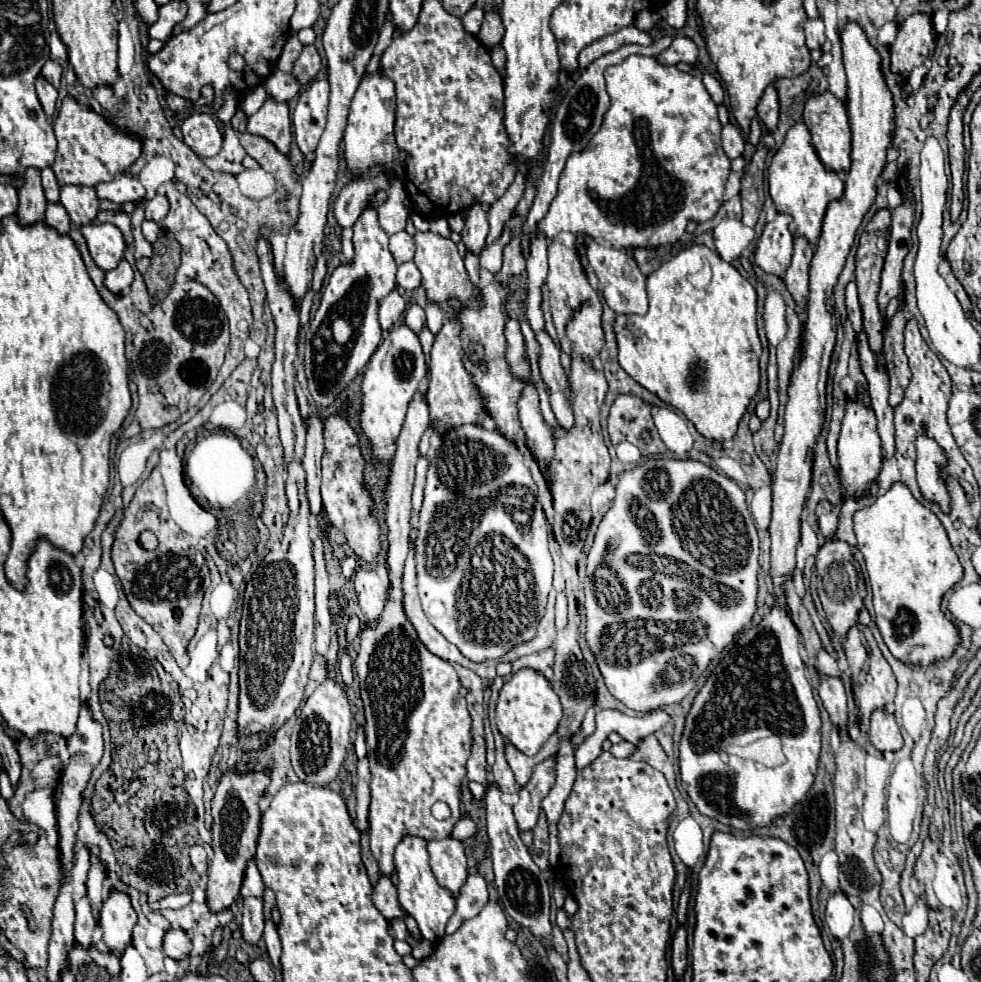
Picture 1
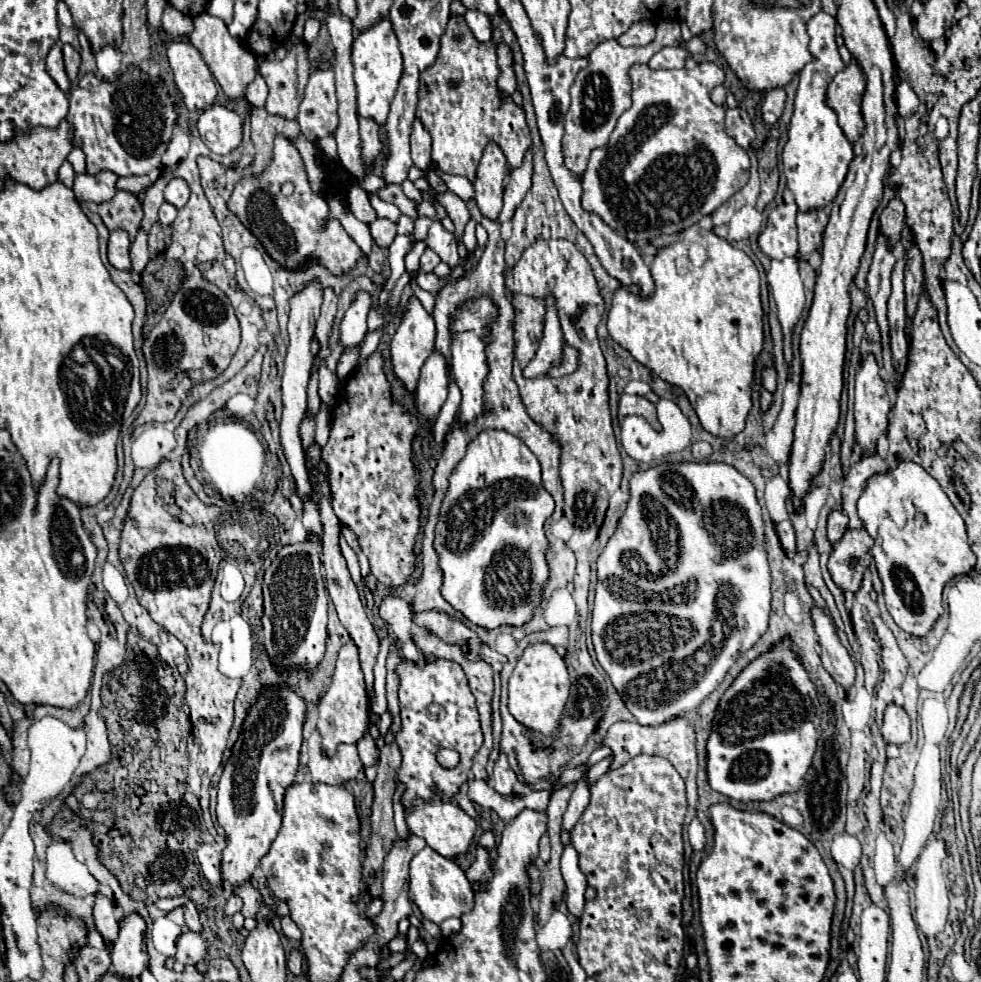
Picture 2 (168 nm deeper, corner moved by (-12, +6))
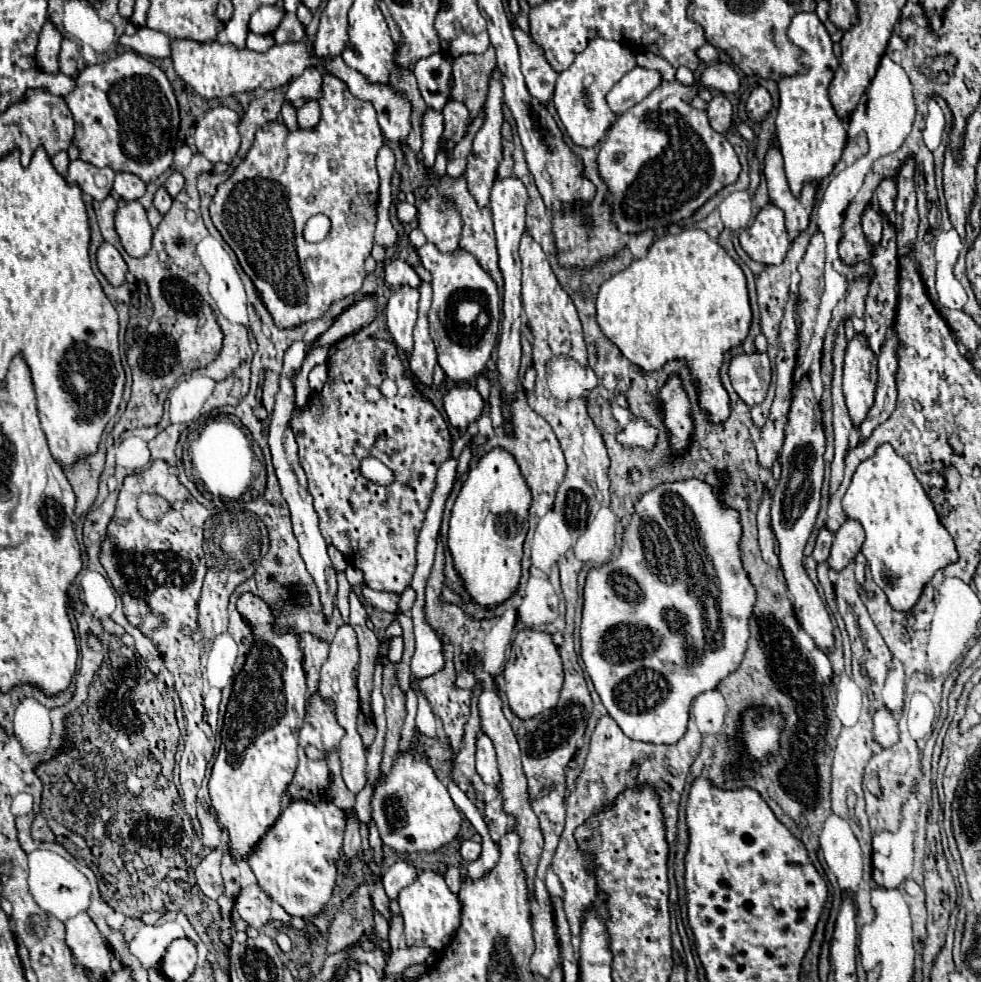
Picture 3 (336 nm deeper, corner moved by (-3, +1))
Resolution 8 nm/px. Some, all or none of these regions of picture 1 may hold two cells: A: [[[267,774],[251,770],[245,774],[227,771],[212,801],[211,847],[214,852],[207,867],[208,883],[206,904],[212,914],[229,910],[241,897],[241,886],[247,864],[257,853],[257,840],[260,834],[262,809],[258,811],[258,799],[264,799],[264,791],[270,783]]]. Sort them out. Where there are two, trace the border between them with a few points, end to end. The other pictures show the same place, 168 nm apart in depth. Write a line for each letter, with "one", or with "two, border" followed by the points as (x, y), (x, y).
A: one

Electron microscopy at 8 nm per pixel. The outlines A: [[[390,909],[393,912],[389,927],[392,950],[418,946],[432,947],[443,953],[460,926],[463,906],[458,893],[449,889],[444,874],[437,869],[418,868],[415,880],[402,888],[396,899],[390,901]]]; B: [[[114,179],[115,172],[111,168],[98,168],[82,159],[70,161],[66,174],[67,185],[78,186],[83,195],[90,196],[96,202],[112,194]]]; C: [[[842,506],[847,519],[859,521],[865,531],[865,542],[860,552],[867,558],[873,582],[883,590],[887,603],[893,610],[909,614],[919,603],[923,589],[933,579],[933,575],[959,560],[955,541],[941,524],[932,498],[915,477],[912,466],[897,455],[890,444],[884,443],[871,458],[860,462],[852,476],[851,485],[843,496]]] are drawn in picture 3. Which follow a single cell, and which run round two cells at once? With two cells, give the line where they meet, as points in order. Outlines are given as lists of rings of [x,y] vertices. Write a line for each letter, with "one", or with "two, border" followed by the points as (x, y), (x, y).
A: two, border (397, 898), (397, 906), (403, 921), (403, 938), (407, 946)
B: one
C: one

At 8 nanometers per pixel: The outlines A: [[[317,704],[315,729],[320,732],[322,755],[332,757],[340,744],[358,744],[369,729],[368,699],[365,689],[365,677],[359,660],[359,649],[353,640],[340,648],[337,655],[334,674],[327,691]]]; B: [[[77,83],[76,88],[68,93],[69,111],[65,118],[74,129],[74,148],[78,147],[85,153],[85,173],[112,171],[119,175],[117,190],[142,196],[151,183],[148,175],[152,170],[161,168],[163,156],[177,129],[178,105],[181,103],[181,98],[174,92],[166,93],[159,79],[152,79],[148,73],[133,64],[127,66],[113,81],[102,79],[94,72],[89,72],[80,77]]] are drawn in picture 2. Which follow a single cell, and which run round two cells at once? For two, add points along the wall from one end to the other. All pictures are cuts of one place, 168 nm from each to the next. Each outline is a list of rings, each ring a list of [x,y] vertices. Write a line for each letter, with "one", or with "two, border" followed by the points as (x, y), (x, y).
A: one
B: two, border (119, 176), (142, 174), (147, 176)

